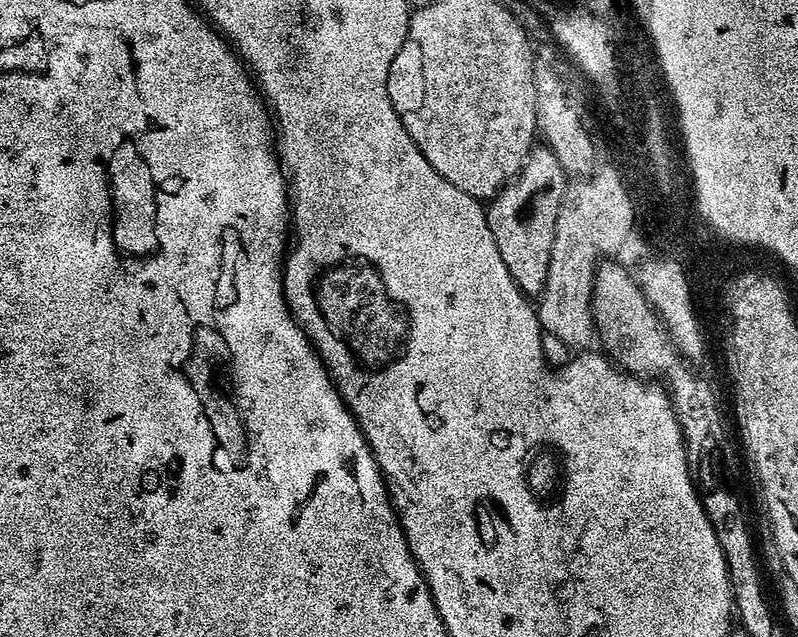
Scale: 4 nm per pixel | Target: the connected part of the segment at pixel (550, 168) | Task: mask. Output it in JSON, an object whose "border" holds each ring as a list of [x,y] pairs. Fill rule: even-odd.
{"border":[[[536,146],[524,159],[520,173],[486,208],[494,246],[498,246],[498,254],[502,254],[506,270],[510,270],[510,278],[514,278],[520,291],[529,298],[539,297],[546,284],[555,223],[565,187],[566,173],[558,158],[547,146]]]}

